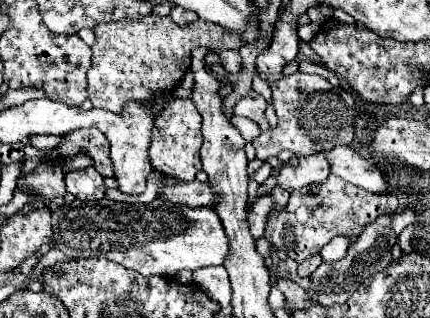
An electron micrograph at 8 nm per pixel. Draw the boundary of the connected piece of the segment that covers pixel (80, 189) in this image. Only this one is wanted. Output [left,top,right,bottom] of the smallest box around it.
[65,167,105,201]

